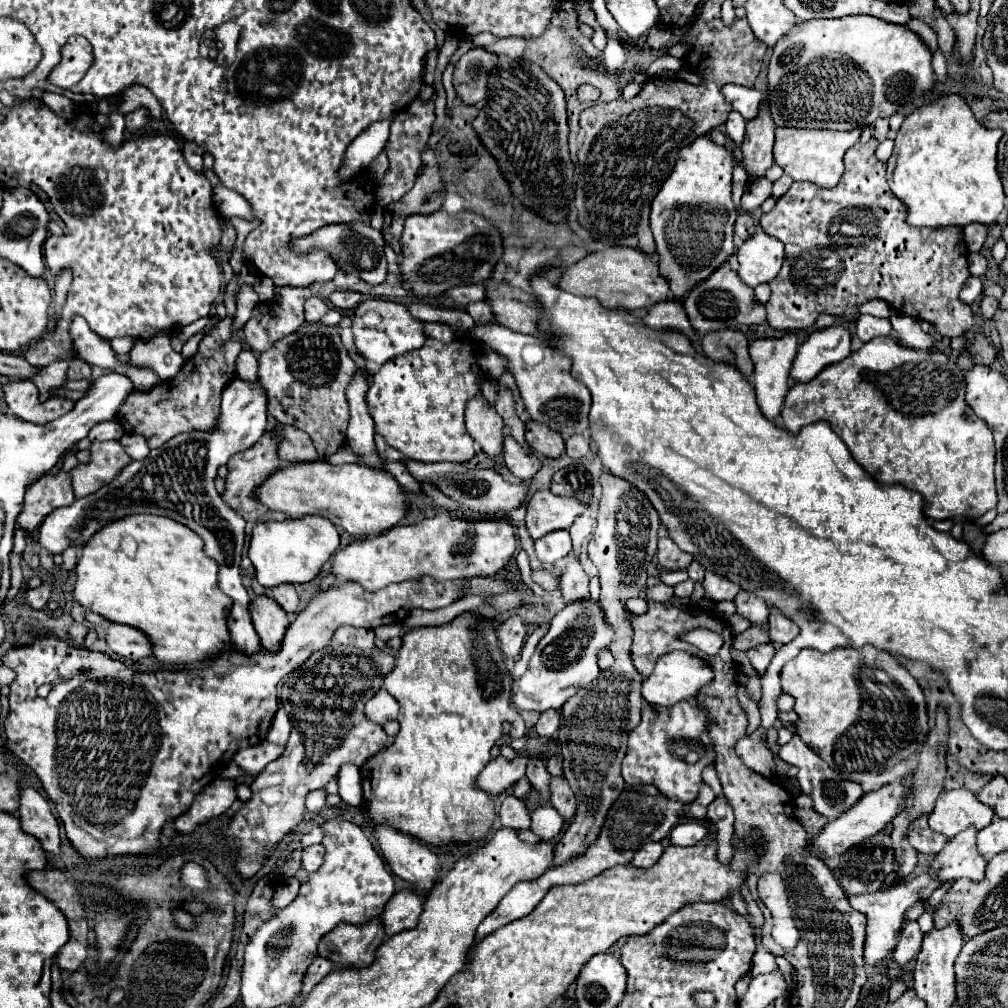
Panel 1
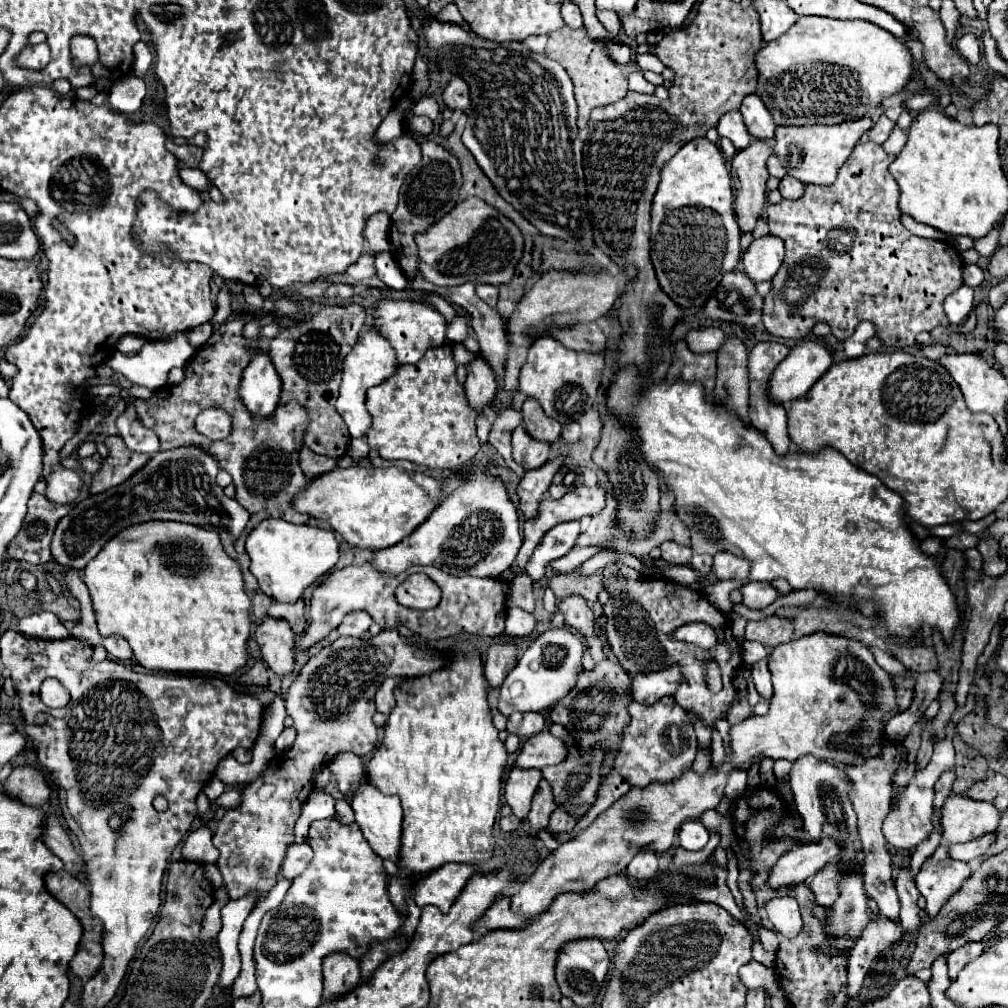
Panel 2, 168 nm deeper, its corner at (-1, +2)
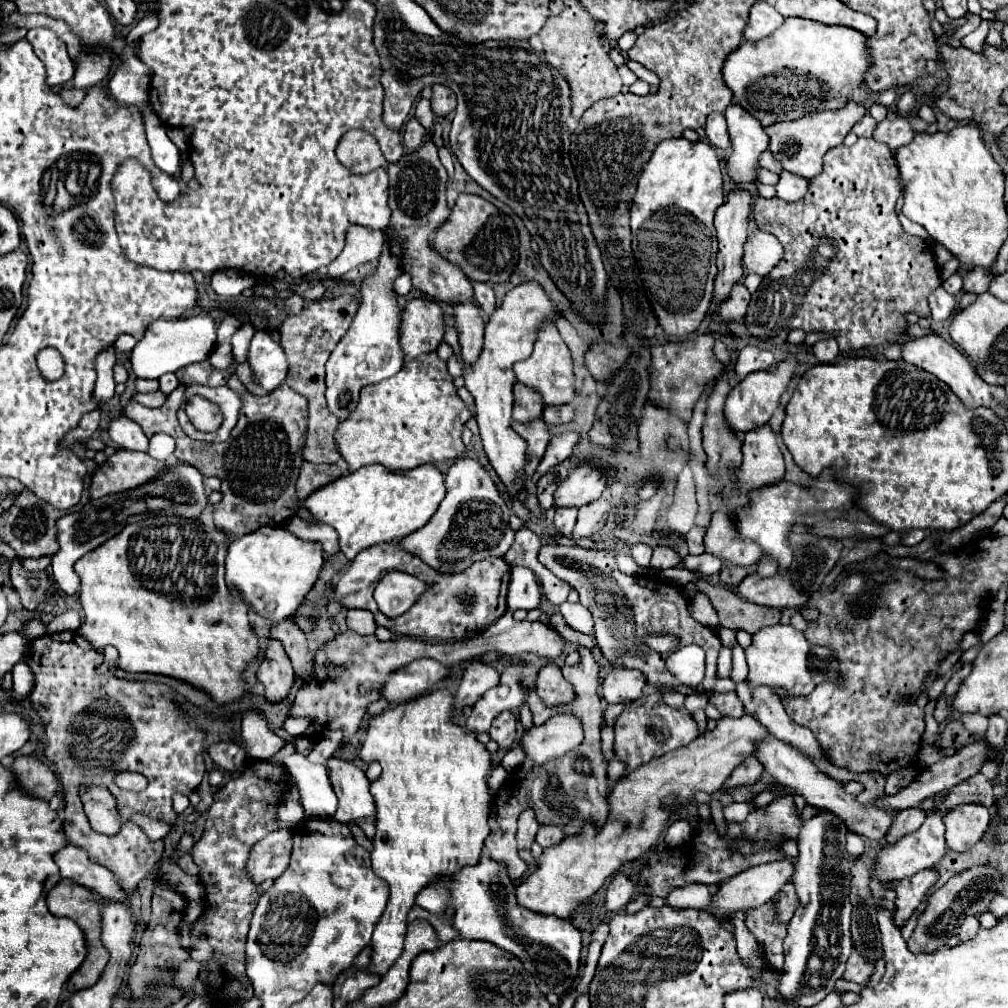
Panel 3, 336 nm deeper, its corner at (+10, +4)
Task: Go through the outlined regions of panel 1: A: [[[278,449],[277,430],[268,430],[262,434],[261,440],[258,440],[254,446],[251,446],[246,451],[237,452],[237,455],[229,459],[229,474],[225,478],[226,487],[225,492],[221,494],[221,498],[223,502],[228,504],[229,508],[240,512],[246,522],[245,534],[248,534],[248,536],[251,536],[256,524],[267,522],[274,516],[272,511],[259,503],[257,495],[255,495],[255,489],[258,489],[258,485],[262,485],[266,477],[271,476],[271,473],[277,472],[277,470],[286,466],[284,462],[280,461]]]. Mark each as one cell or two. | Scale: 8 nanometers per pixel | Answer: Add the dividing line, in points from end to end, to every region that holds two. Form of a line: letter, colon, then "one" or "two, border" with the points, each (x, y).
A: one

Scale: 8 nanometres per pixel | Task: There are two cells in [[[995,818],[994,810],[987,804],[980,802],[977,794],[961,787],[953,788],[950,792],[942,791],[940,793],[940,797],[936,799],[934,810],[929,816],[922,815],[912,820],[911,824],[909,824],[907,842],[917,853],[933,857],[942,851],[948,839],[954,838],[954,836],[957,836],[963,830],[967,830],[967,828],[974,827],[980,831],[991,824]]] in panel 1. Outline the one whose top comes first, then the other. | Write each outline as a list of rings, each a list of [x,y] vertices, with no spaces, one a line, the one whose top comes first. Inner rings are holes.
[[[953,788],[948,791],[942,791],[940,797],[936,799],[934,810],[928,816],[928,822],[931,830],[938,832],[943,836],[954,838],[963,830],[974,827],[976,830],[982,830],[991,824],[992,820],[996,818],[994,810],[987,804],[980,802],[977,798],[977,794],[974,794],[971,790],[964,788]]]
[[[922,815],[912,820],[909,824],[907,842],[917,853],[933,857],[942,851],[948,842],[948,837],[931,830],[927,819],[928,815]]]

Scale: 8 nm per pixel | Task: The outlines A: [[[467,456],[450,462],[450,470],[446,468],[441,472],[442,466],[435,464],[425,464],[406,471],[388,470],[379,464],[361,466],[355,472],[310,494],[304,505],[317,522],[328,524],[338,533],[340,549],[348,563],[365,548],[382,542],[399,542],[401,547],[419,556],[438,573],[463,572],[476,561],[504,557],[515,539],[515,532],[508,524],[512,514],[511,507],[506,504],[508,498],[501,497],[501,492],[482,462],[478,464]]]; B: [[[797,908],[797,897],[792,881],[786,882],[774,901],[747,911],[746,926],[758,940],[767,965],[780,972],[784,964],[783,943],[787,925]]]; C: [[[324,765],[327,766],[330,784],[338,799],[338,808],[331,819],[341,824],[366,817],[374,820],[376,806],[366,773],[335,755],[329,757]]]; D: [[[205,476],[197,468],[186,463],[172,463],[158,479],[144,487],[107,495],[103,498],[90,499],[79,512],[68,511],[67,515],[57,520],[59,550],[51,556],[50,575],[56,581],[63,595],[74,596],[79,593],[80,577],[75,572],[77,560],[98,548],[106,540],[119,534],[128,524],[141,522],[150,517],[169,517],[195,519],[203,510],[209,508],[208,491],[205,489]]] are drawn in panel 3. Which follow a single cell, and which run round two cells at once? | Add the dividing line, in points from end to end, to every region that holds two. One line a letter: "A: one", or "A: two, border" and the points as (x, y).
A: two, border (446, 470), (444, 473), (446, 492), (439, 506), (423, 526), (397, 541)
B: two, border (774, 901), (772, 903), (772, 918), (786, 925)
C: one
D: one

